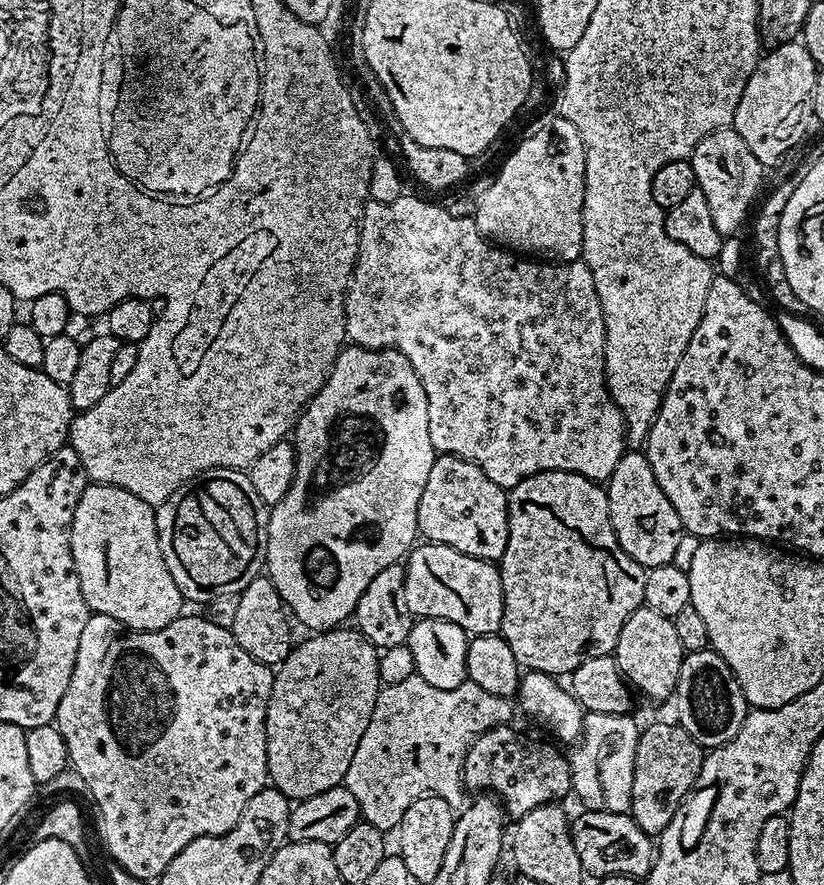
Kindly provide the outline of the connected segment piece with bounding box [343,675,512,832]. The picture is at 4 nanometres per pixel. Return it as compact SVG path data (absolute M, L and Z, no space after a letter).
M412 675L398 684L385 685L375 700L374 713L354 752L354 759L350 762L343 783L356 793L360 811L367 823L383 832L390 832L390 829L393 831L399 827L407 806L427 795L442 797L452 809L459 811L466 802L463 796L463 770L469 747L489 728L511 721L512 710L509 704L507 697L489 694L482 686L469 680L454 690L440 690L418 675Z

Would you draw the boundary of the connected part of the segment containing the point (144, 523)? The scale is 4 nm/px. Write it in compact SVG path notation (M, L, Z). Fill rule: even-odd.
M91 483L84 489L80 495L78 506L75 507L74 518L71 526L71 550L74 554L74 566L78 574L78 582L82 586L82 594L86 598L89 609L97 616L109 616L114 618L119 624L123 624L126 628L131 628L138 632L153 632L154 630L162 630L166 626L170 626L170 622L174 622L185 611L186 601L183 594L178 590L178 582L174 582L174 578L170 578L170 570L166 570L166 562L162 558L161 544L157 538L157 524L155 507L146 503L142 498L132 494L128 490L122 490L121 487L114 487L112 484Z

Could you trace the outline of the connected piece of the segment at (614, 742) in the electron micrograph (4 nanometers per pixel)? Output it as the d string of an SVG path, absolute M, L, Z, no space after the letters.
M587 711L584 716L582 735L577 743L574 754L569 757L571 766L572 789L577 795L585 811L622 813L632 807L634 758L637 754L637 738L641 734L631 715L612 715Z

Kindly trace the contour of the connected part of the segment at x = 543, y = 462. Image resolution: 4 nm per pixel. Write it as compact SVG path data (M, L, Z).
M405 194L394 202L378 202L369 199L360 215L360 241L356 264L344 296L345 337L358 348L396 348L406 358L426 390L428 417L430 418L430 442L437 453L460 456L472 460L499 488L511 490L527 476L550 470L566 470L582 474L597 482L607 482L626 451L626 425L624 413L608 393L604 377L604 315L602 302L598 302L598 290L594 290L594 274L583 259L567 262L541 262L525 258L511 250L505 250L489 241L478 230L470 216L450 214L443 203L431 204L416 196Z

